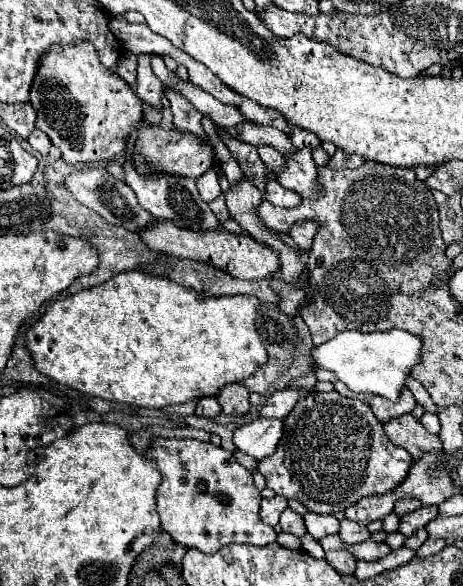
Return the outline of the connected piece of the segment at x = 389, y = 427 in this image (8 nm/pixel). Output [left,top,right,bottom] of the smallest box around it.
[383,413,443,461]

